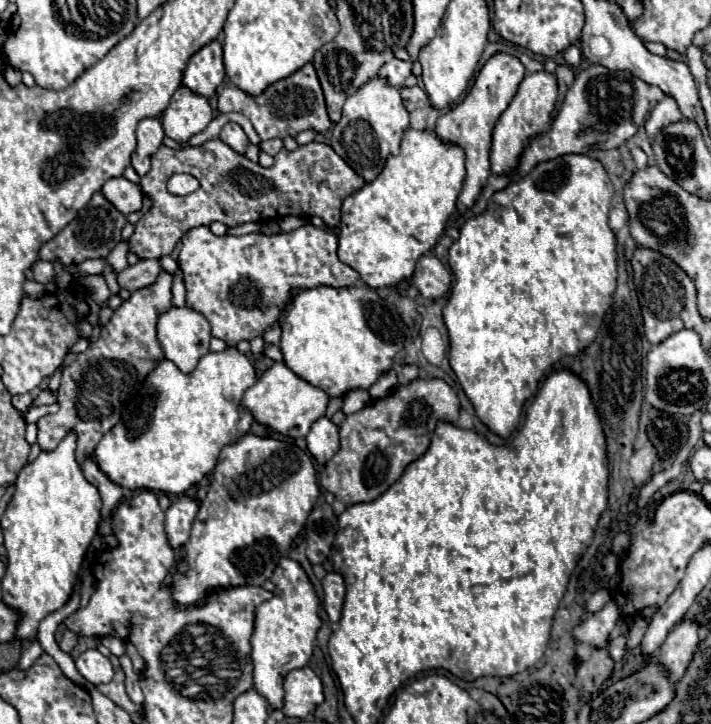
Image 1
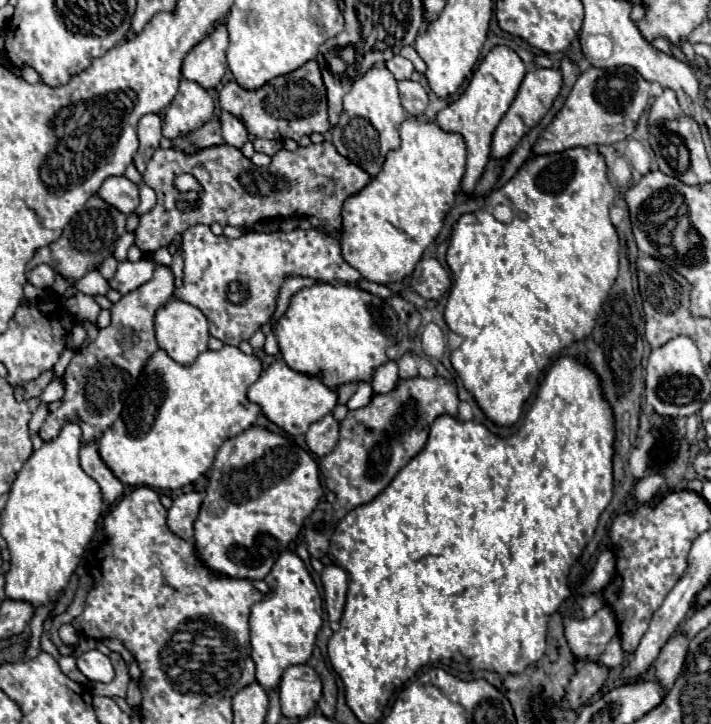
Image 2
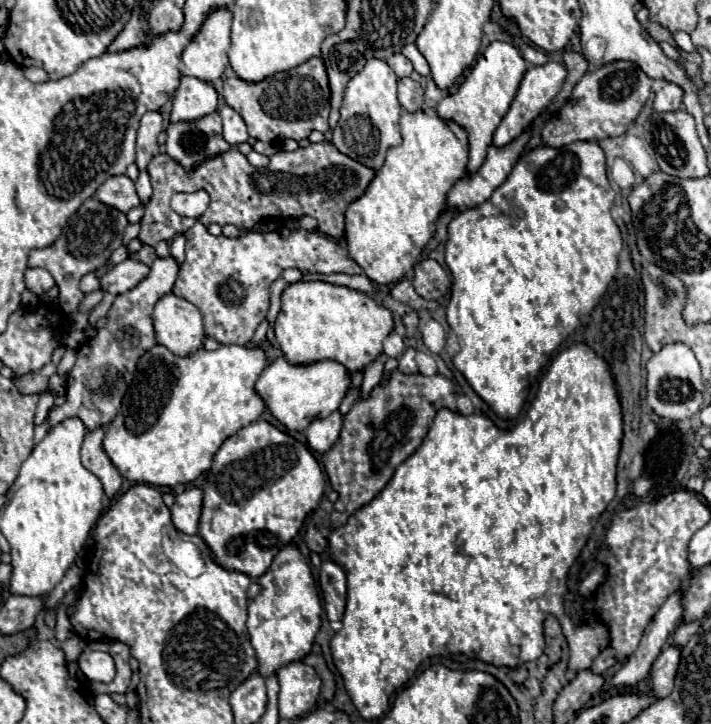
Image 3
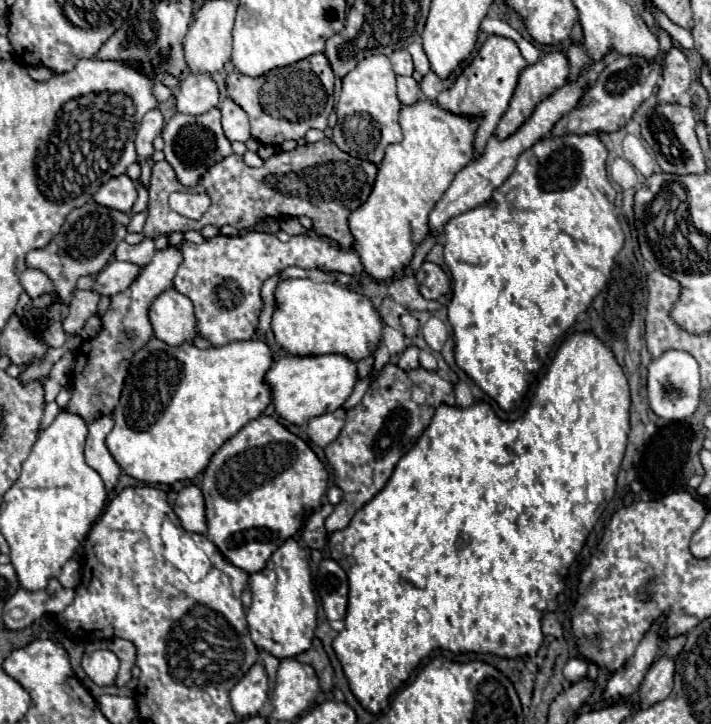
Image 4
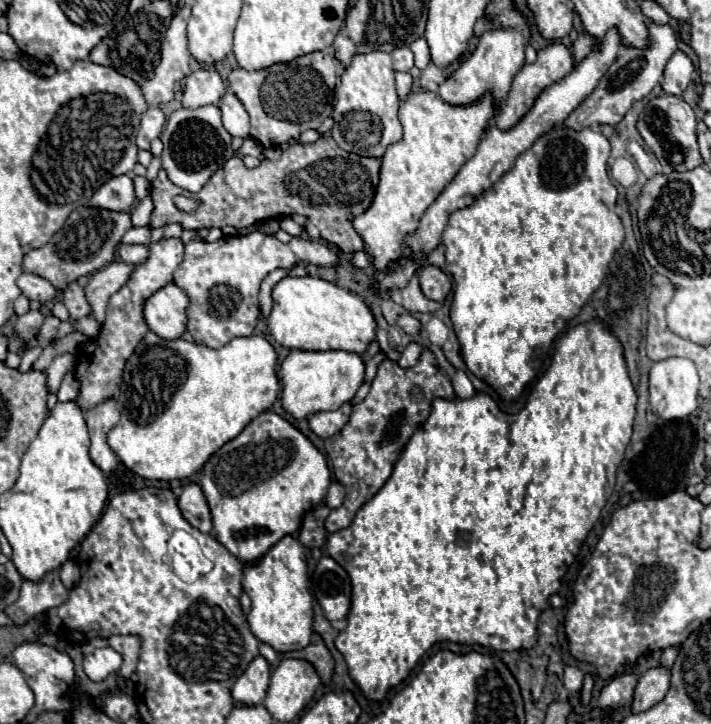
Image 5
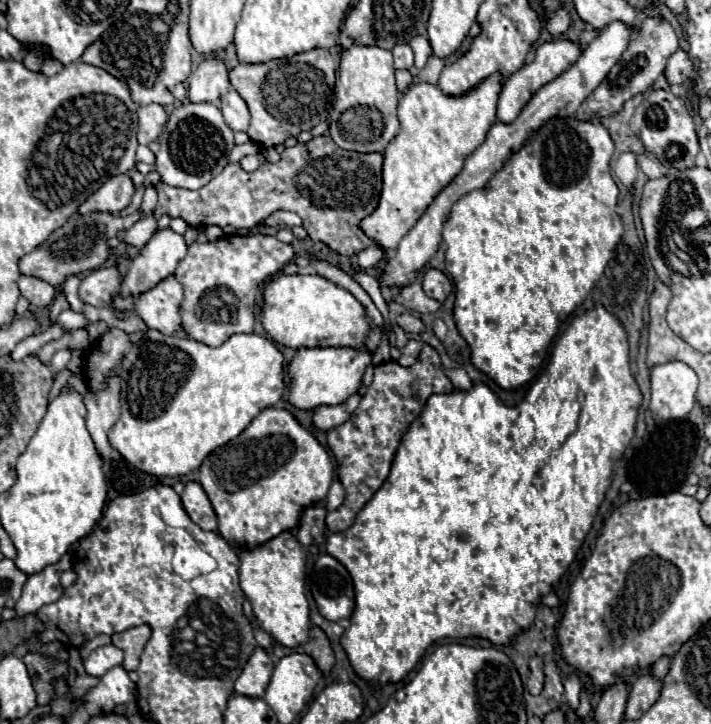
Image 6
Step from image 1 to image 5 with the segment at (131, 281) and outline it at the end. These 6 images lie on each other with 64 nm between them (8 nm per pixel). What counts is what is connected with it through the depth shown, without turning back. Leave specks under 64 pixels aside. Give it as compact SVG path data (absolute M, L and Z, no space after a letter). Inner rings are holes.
M116 260L116 262L110 262L106 268L102 268L90 276L84 292L86 292L86 298L92 306L92 310L94 310L94 317L101 326L105 320L108 298L112 294L116 294L128 282L132 268L134 268L132 264Z

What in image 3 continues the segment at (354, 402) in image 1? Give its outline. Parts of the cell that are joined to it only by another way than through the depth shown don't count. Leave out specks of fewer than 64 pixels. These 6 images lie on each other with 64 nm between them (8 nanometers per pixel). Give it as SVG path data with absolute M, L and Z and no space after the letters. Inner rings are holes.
M382 354L374 364L370 364L366 370L364 370L364 380L362 380L362 386L360 386L360 400L366 400L372 392L372 388L380 382L380 376L382 376L382 368L384 368L384 362L386 362L386 356Z

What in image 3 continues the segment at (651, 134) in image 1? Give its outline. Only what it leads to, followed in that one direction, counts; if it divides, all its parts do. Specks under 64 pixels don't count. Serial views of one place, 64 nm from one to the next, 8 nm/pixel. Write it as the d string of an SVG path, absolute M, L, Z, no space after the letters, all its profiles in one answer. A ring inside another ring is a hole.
M664 82L662 90L654 98L654 112L676 112L682 110L682 90L674 84Z

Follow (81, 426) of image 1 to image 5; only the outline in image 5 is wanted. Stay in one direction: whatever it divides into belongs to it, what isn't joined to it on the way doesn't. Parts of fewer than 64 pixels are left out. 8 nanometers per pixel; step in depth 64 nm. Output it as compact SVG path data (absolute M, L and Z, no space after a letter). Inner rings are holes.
M180 238L160 240L160 242L152 244L148 260L144 264L136 266L128 284L108 300L106 320L100 328L98 338L90 340L80 350L80 356L78 356L76 380L80 382L80 394L76 398L76 404L80 404L80 408L84 412L94 408L96 404L102 404L104 400L116 398L120 380L122 380L122 372L124 372L124 364L126 364L128 356L138 348L140 340L144 340L144 336L150 330L144 320L144 312L142 312L144 302L148 300L148 296L152 296L154 292L164 288L164 284L172 282L172 274L180 266L182 260L184 260L184 244L180 242Z

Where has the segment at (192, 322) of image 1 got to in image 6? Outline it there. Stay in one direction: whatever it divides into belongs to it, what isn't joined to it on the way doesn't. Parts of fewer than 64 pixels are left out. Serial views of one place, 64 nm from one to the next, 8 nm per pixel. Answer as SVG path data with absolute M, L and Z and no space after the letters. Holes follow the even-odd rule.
M168 276L152 290L144 292L136 302L136 312L152 330L172 336L180 330L180 304L184 300L182 286Z

